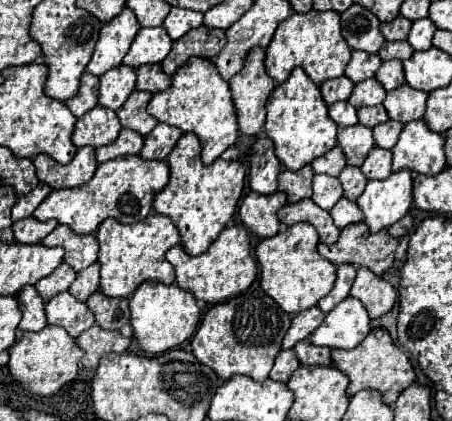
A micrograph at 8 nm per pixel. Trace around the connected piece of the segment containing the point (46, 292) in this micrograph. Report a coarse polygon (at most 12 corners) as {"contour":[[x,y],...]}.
{"contour":[[65,262],[35,284],[35,290],[49,302],[67,292],[75,280],[75,270]]}

